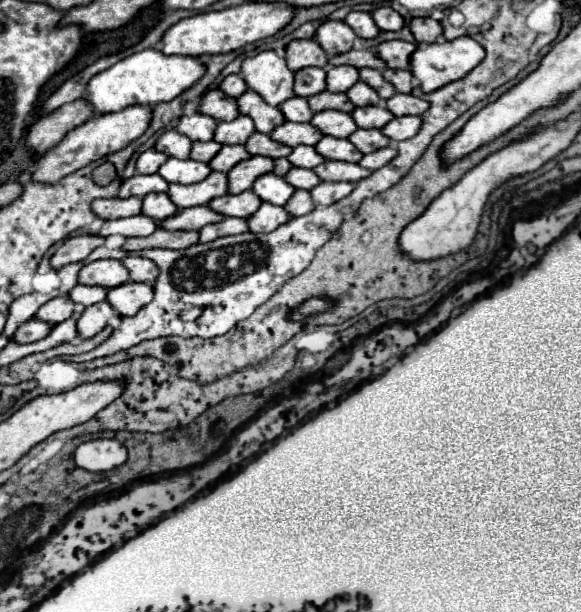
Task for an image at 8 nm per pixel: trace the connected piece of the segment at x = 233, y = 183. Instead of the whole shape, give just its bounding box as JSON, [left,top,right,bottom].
[228,156,274,194]

